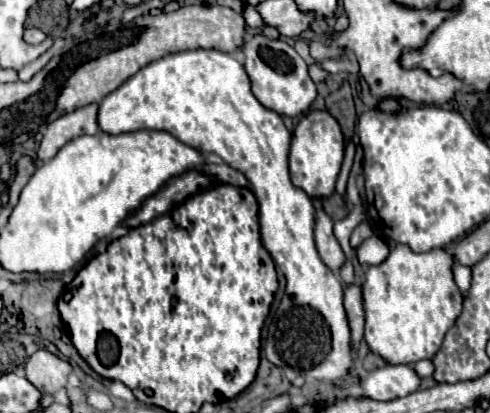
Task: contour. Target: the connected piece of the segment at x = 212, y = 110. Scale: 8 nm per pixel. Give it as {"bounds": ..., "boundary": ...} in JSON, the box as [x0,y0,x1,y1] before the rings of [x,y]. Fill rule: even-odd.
{"bounds":[98,48,356,384],"boundary":[[[198,48],[198,50],[186,50],[186,52],[176,52],[176,54],[168,54],[160,60],[154,60],[150,62],[148,66],[144,66],[142,70],[138,70],[134,76],[130,76],[120,88],[116,88],[114,92],[110,92],[104,100],[102,100],[102,106],[98,106],[98,126],[102,132],[106,134],[124,134],[124,132],[136,132],[136,130],[164,130],[164,132],[170,132],[174,138],[178,138],[180,142],[188,144],[188,146],[194,146],[198,150],[202,150],[204,154],[208,152],[214,152],[218,154],[228,166],[240,170],[248,182],[252,184],[252,190],[254,190],[254,196],[258,200],[258,206],[260,206],[260,212],[258,212],[258,218],[260,218],[260,234],[262,234],[262,242],[266,246],[266,250],[270,252],[270,256],[274,258],[274,264],[276,268],[280,268],[286,276],[286,294],[280,302],[280,308],[278,308],[278,314],[276,316],[276,322],[274,322],[274,332],[272,332],[272,348],[266,348],[266,358],[278,366],[278,368],[292,368],[294,372],[298,372],[300,376],[304,378],[318,378],[318,380],[330,380],[330,382],[340,382],[340,380],[346,380],[346,378],[352,378],[354,384],[356,384],[356,378],[352,376],[352,370],[354,370],[354,358],[352,358],[352,350],[350,350],[350,328],[348,328],[348,320],[346,320],[346,312],[344,312],[344,306],[342,306],[342,286],[340,286],[340,280],[336,280],[336,276],[332,274],[330,268],[324,266],[324,262],[320,260],[318,252],[316,252],[316,246],[314,246],[314,206],[310,202],[310,198],[306,196],[304,190],[296,188],[292,182],[290,182],[290,172],[288,172],[288,148],[290,148],[290,132],[288,128],[284,126],[282,118],[278,112],[270,112],[268,108],[264,108],[256,96],[252,94],[250,90],[250,82],[248,82],[248,76],[244,72],[244,66],[232,56],[232,54],[226,54],[226,52],[220,52],[220,50],[204,50],[204,48]]]}

